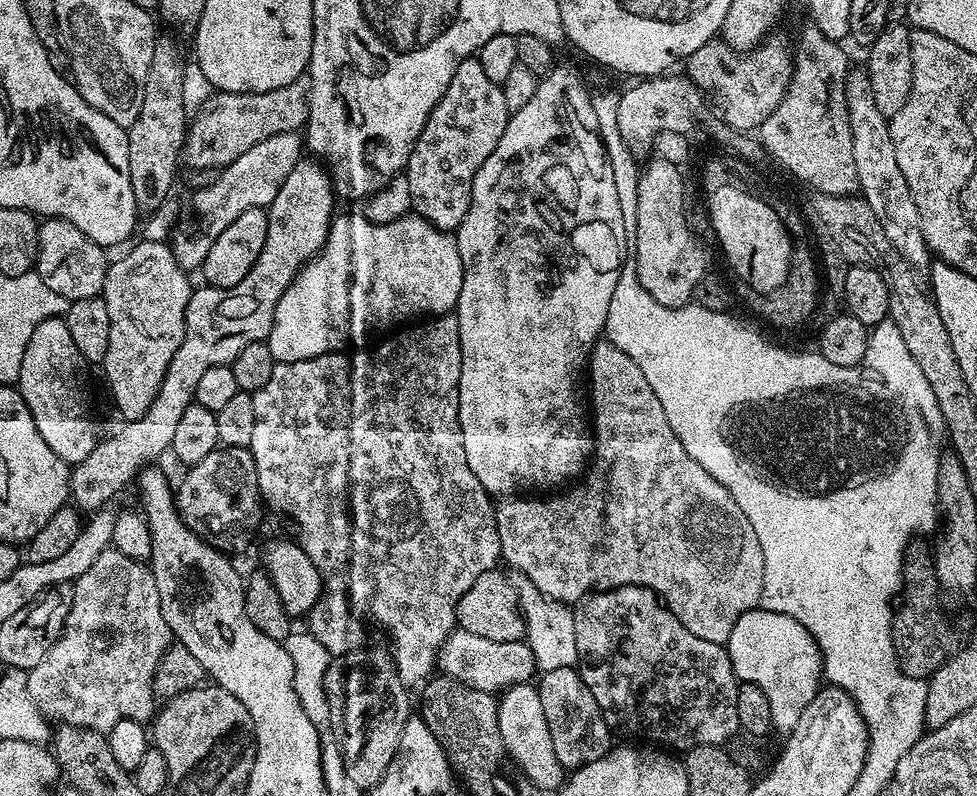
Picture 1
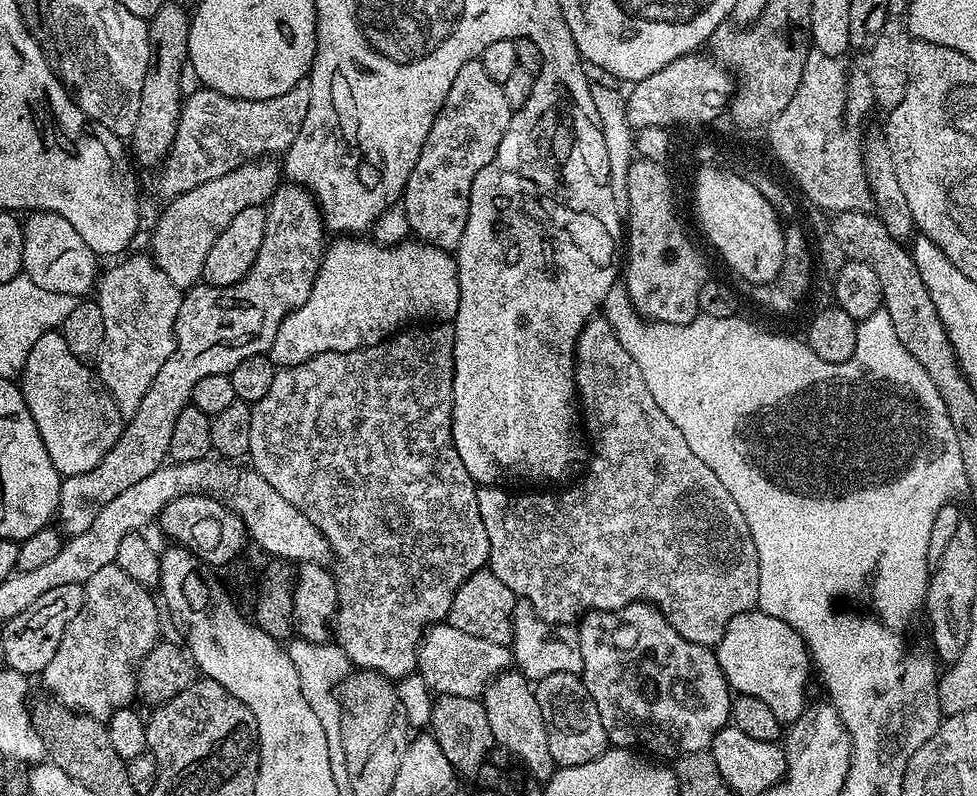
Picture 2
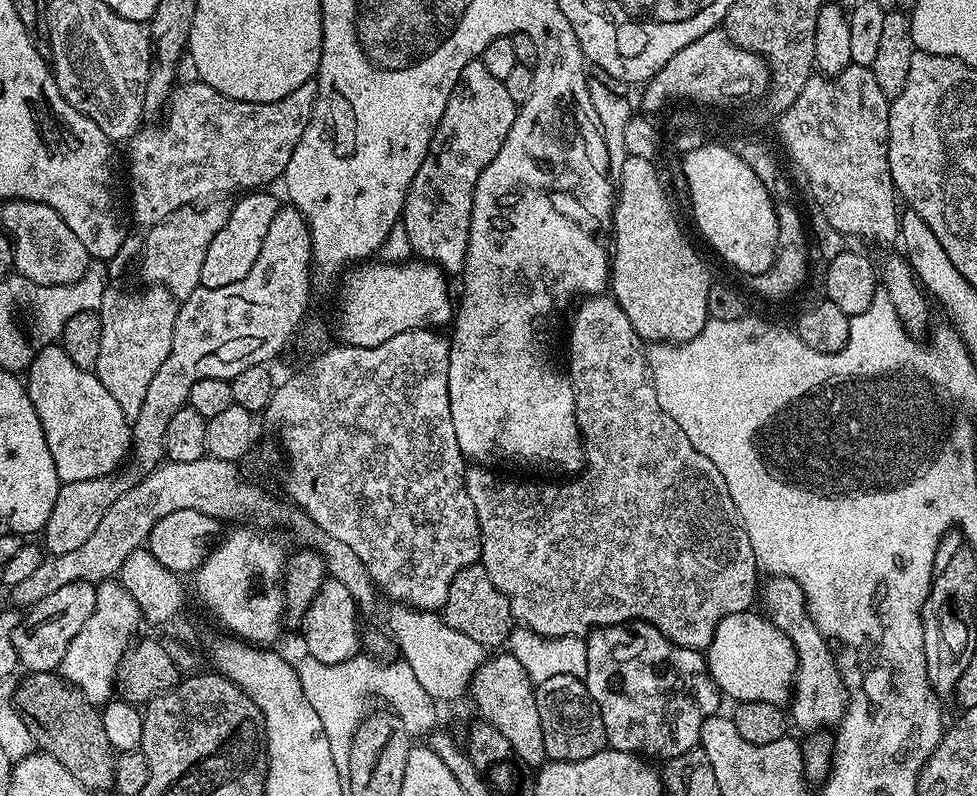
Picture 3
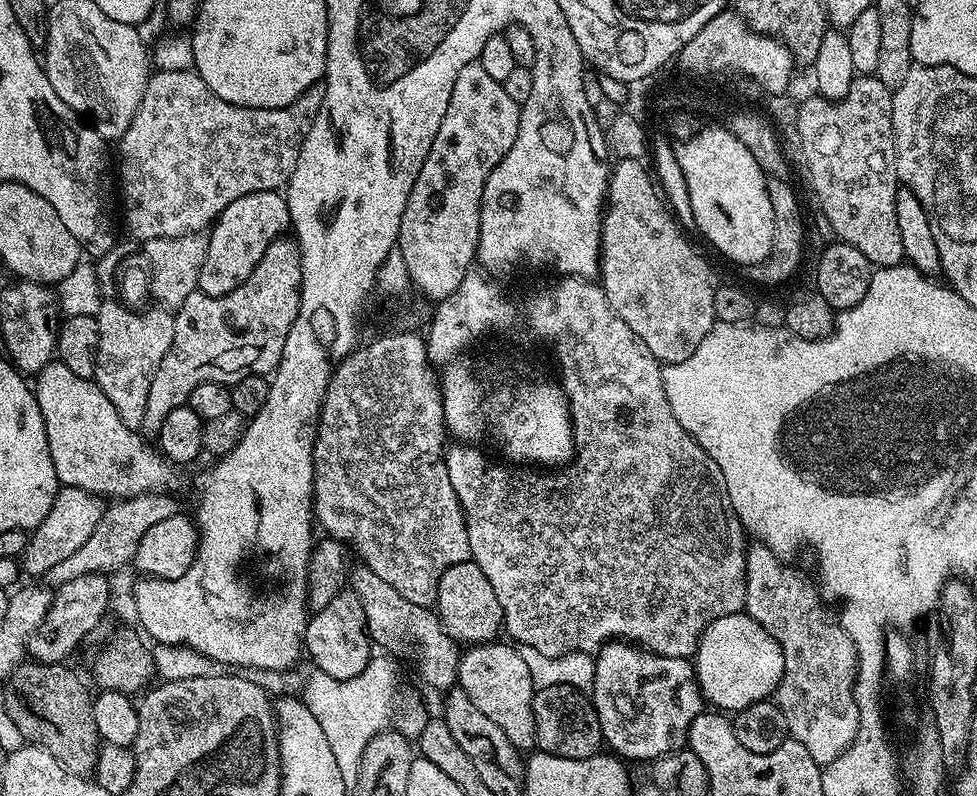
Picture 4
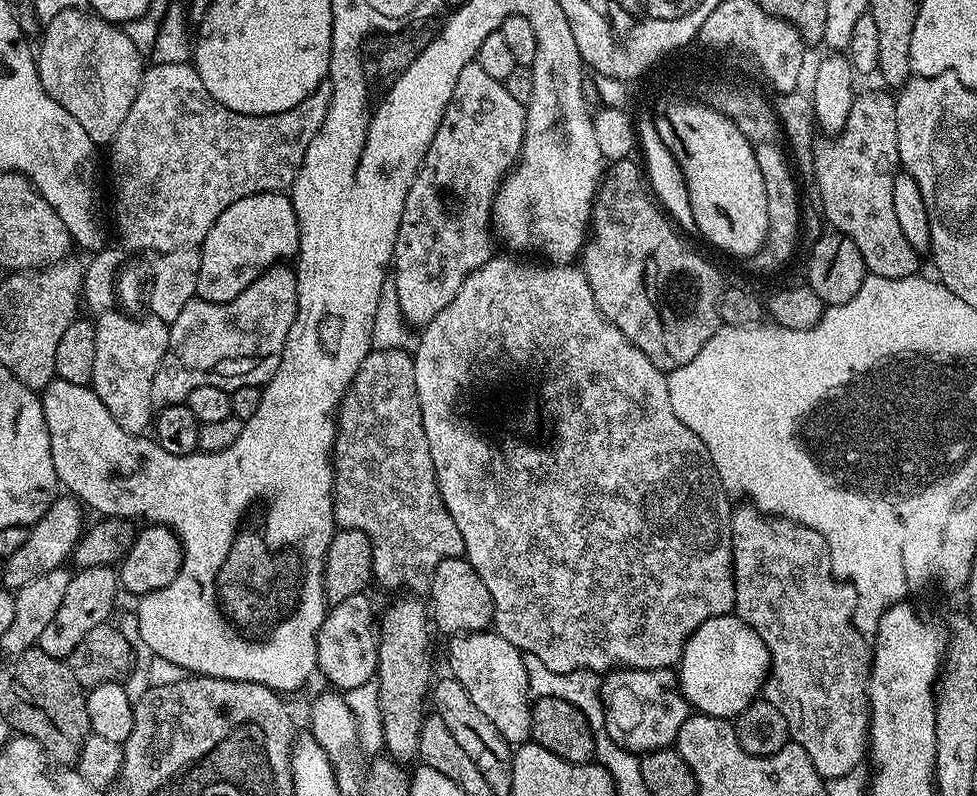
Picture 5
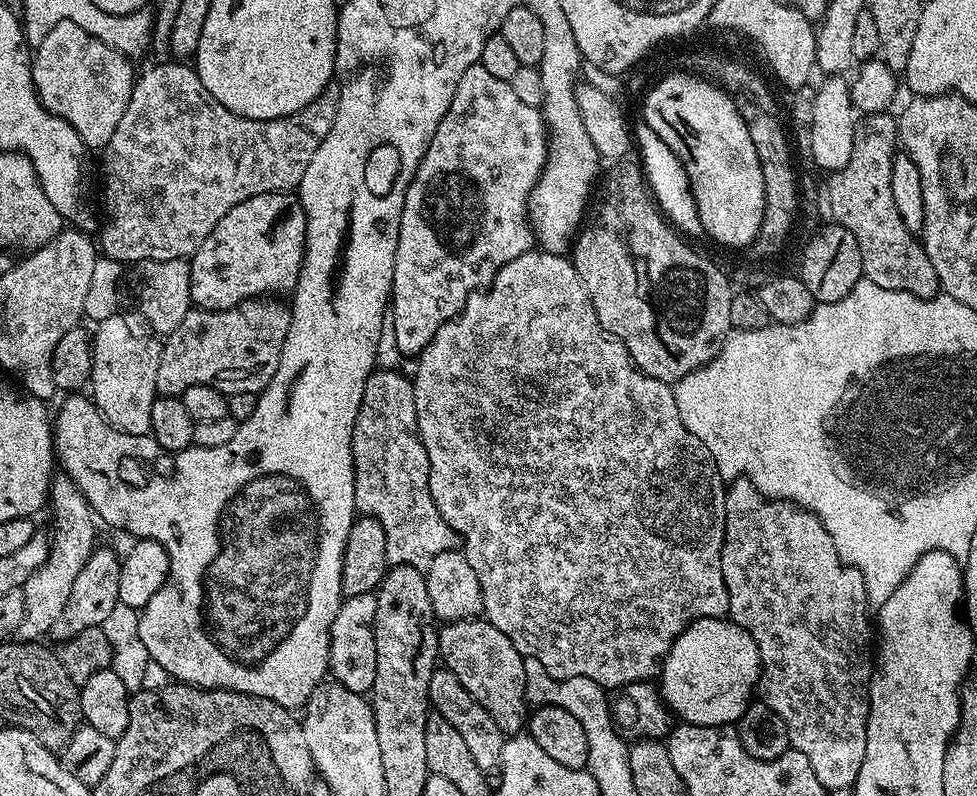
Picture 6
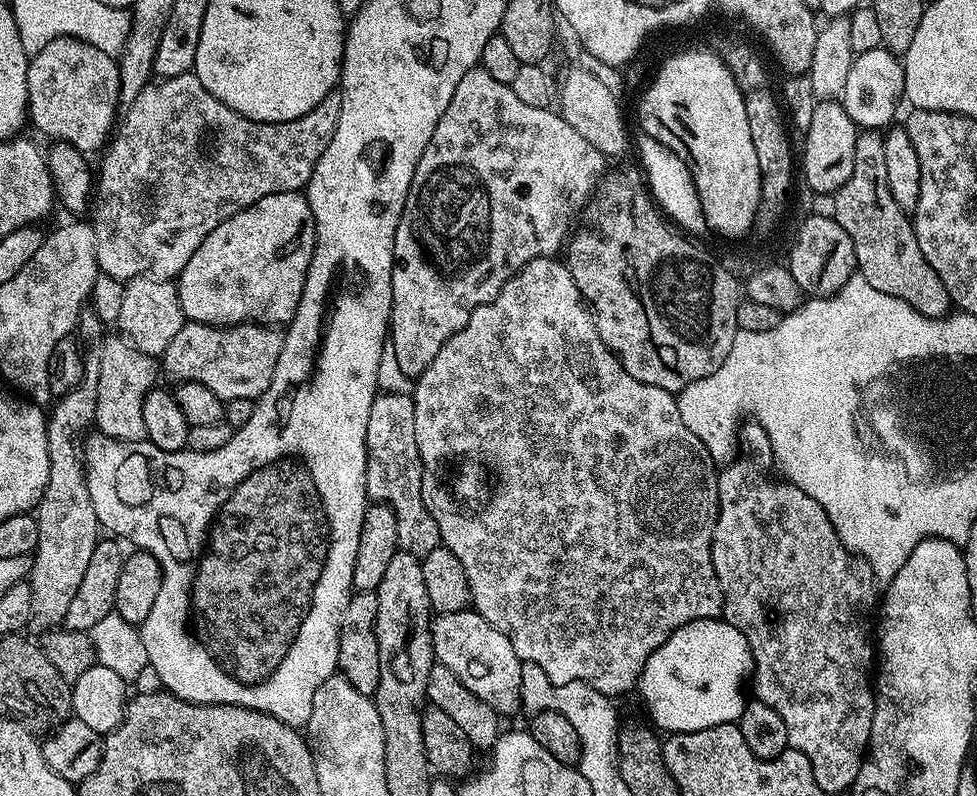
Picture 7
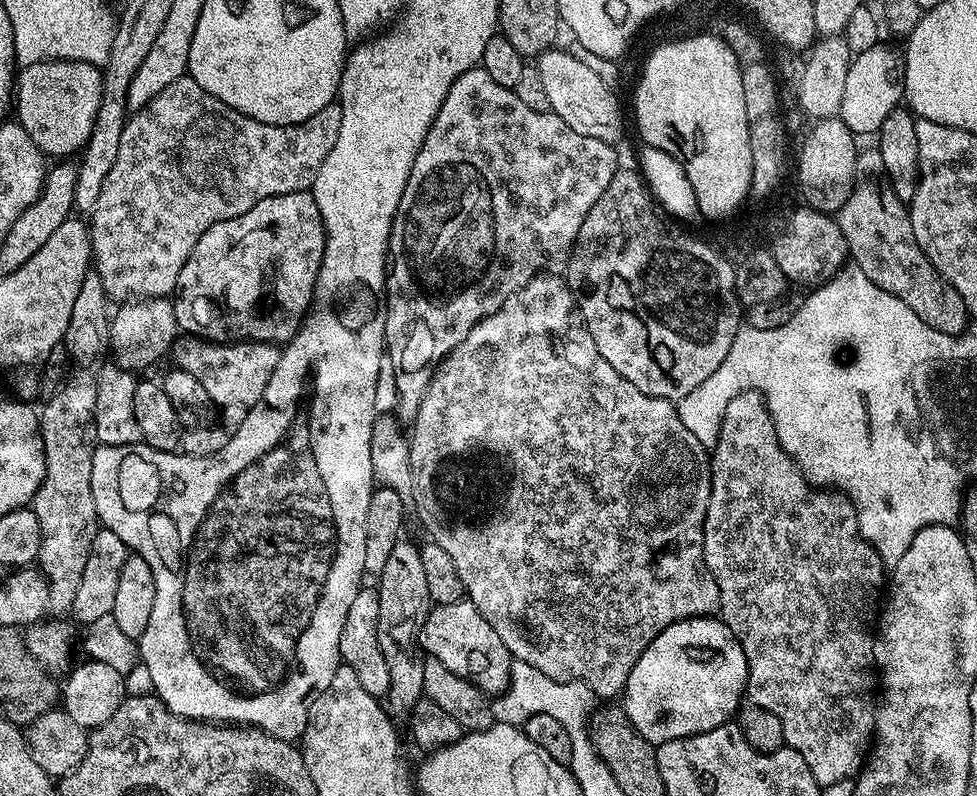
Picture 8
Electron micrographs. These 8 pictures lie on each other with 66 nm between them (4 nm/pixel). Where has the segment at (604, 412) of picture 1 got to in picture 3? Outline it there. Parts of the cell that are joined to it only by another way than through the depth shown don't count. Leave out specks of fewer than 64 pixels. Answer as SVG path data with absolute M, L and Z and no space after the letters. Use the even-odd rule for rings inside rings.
M601 294L581 299L576 306L576 313L572 316L572 329L568 332L566 371L576 395L576 421L580 427L580 438L584 442L584 467L575 478L564 482L568 484L519 484L516 480L503 480L502 477L495 476L492 473L495 471L487 467L469 467L464 474L464 485L470 494L470 502L474 502L474 514L480 527L479 563L483 564L486 574L490 574L490 582L494 582L494 586L498 586L498 590L502 590L502 594L510 602L513 621L539 636L584 638L595 627L643 622L653 624L662 635L678 646L706 650L722 618L749 611L755 605L752 604L755 600L757 603L758 569L750 538L734 506L734 498L730 498L730 490L726 490L726 482L722 474L718 474L718 466L714 466L714 462L710 462L706 454L698 454L690 438L682 434L678 422L674 422L674 418L670 418L666 410L662 410L658 394L652 385L652 373L648 370L648 357L642 341L634 326L630 326L630 318L626 318L620 303L611 295Z

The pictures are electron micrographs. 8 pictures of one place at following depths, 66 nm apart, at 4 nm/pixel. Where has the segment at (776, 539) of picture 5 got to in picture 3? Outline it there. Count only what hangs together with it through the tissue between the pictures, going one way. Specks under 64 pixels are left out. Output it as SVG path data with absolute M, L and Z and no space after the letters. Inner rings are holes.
M773 576L765 581L765 584L764 581L762 584L763 615L768 617L771 624L778 626L778 630L782 630L786 638L790 638L796 651L796 679L790 697L791 723L795 727L797 724L804 734L819 729L816 728L819 724L824 728L830 727L831 724L832 727L839 725L848 708L848 692L844 688L844 678L837 653L836 656L832 653L833 645L828 637L814 626L808 613L808 602L796 582L785 576Z

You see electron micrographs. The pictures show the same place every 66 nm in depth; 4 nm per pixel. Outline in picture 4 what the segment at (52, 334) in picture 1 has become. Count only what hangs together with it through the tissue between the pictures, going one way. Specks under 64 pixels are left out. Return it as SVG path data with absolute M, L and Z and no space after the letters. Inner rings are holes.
M56 358L35 373L34 391L42 422L46 422L50 458L54 458L54 470L63 487L81 488L116 500L141 496L143 492L163 493L167 489L164 487L172 480L173 465L137 429L128 428L118 418L118 410L102 394L95 379L78 378Z

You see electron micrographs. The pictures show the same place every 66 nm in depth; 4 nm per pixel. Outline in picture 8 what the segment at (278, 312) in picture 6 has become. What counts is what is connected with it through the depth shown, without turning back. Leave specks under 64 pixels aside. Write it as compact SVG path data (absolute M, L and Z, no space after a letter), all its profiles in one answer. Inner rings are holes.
M180 334L172 344L170 360L173 360L171 363L175 367L186 370L186 374L202 382L213 404L220 408L231 405L251 408L262 398L270 382L270 374L274 374L274 366L278 366L280 354L281 349L277 345L267 344L265 340L218 344L214 340L203 340L200 336Z

